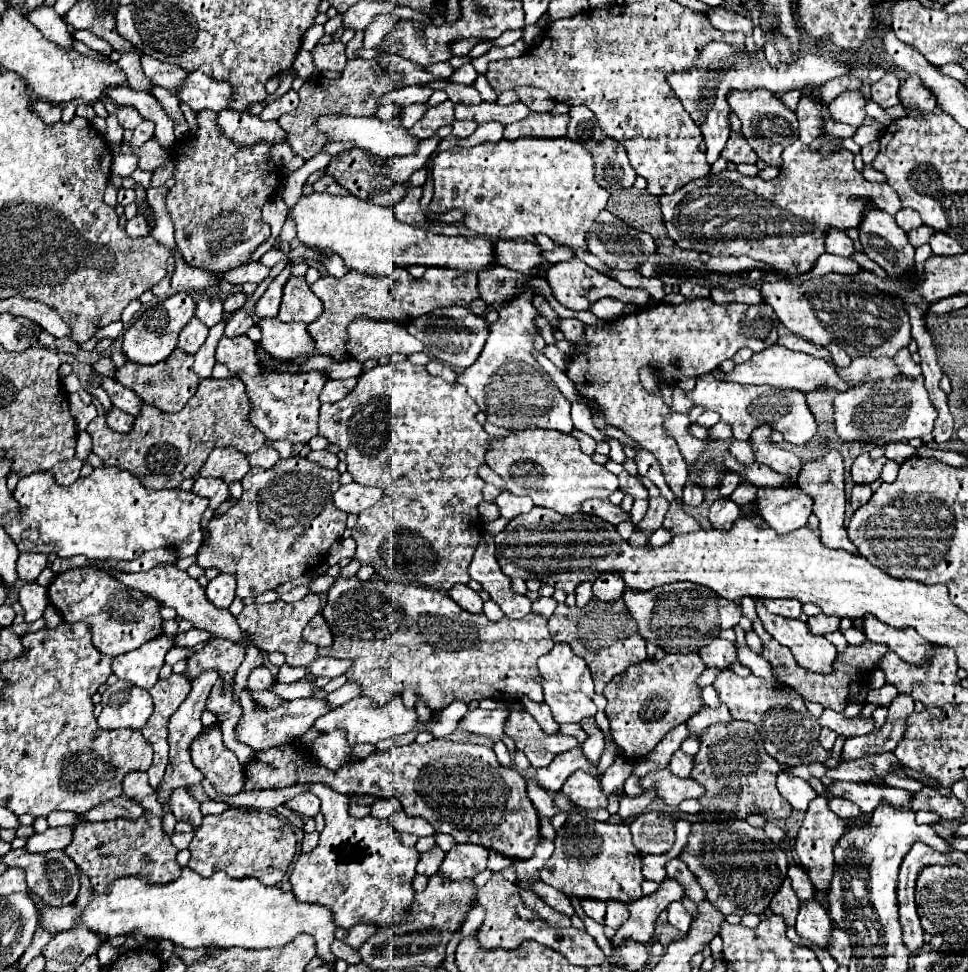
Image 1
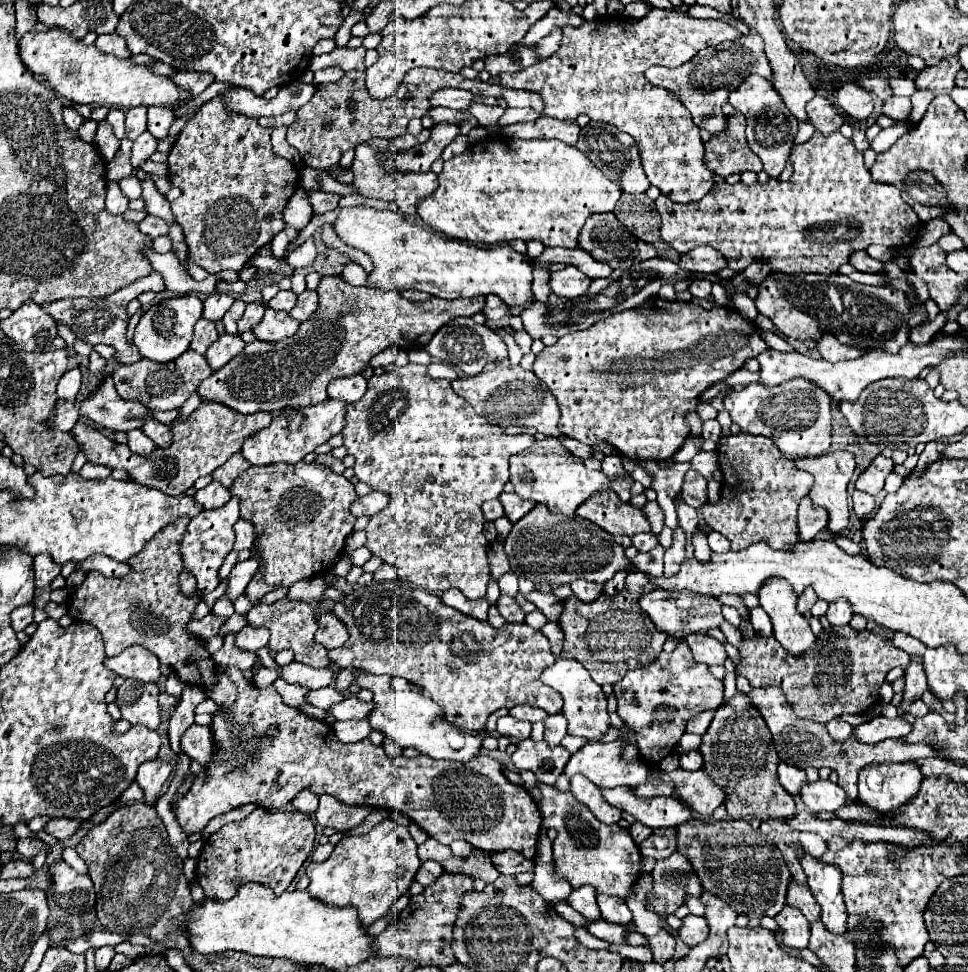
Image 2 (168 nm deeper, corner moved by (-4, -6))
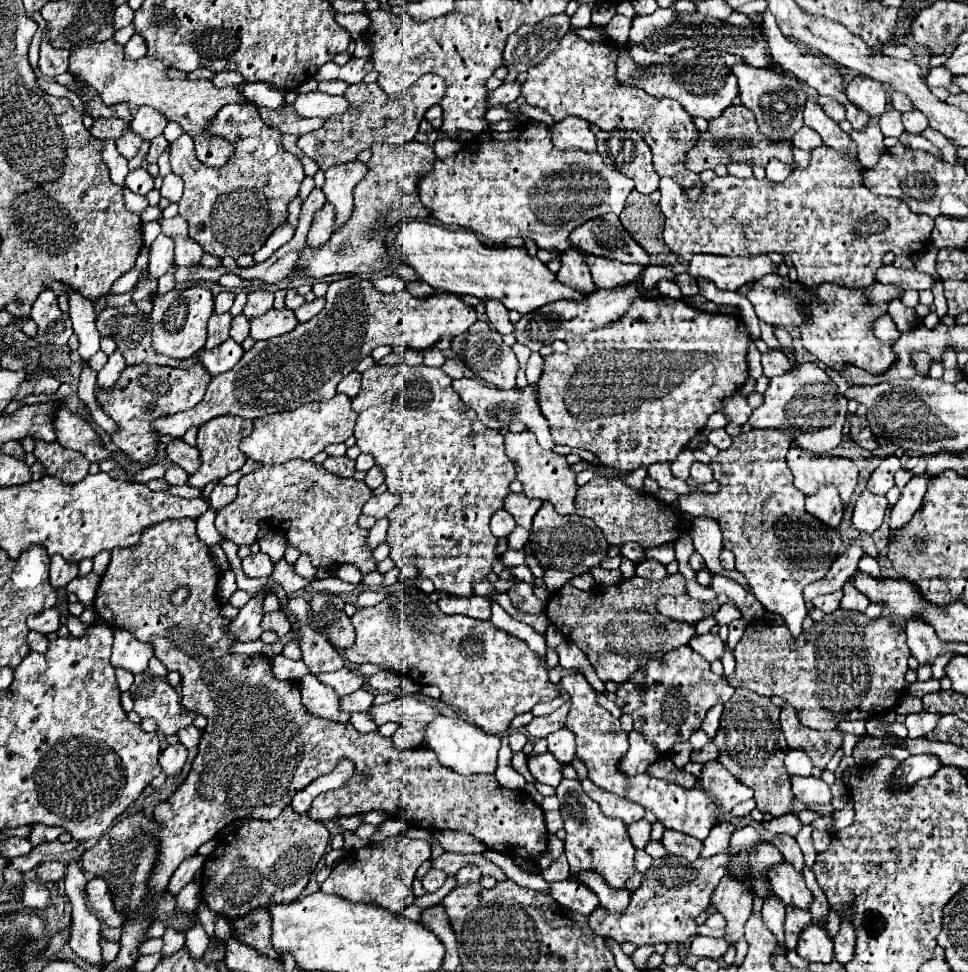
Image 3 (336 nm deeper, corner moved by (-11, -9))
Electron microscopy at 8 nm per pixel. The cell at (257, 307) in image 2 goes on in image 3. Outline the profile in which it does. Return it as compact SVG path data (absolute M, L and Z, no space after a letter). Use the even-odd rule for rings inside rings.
M256 289L252 293L248 293L248 303L244 307L244 315L248 319L256 319L264 313L268 313L272 309L272 303L274 303L274 295L266 289Z

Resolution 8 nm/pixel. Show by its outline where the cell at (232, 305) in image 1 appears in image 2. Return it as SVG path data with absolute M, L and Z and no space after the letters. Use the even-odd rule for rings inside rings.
M235 300L233 306L227 310L227 314L223 316L223 324L225 324L227 334L237 334L237 322L243 316L243 310L245 310L245 302L241 302L241 300Z

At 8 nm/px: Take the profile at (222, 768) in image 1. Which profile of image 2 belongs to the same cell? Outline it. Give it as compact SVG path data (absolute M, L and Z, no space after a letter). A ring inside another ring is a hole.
M189 726L185 734L181 736L181 748L187 756L197 760L199 764L209 762L209 756L213 754L213 740L209 734L209 726Z

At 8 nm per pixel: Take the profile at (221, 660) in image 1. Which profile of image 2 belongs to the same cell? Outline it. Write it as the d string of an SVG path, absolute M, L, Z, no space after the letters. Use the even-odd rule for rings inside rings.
M247 624L235 638L239 648L245 648L249 652L257 652L261 646L267 646L269 642L269 630L267 628L255 628L251 624Z

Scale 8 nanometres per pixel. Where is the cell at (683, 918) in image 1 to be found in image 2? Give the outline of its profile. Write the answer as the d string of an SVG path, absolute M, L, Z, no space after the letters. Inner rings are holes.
M687 916L687 918L683 918L683 928L679 930L679 938L689 948L701 944L707 936L709 936L709 926L707 926L705 918L699 918L699 916Z

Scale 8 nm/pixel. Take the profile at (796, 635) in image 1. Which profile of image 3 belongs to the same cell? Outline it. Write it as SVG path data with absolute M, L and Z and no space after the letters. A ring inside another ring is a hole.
M752 429L748 433L740 433L732 439L732 445L720 451L710 463L714 479L722 485L722 489L716 495L698 491L692 495L682 495L680 511L694 517L712 517L720 523L720 529L724 533L724 547L736 555L736 569L744 573L748 585L752 587L752 593L766 607L766 611L780 615L786 621L792 637L796 639L802 633L804 619L808 617L802 589L828 573L840 549L840 535L804 511L806 495L792 485L792 473L786 465L786 451L790 449L790 445L790 435L776 429Z

